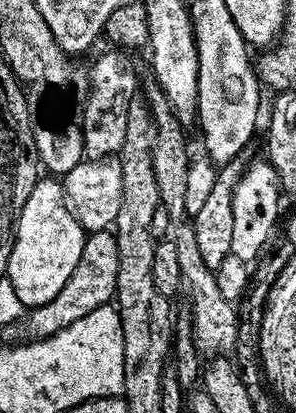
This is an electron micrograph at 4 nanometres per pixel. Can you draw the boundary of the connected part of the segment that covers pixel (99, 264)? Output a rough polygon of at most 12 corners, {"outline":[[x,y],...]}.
{"outline":[[111,231],[91,233],[66,286],[27,313],[36,338],[86,318],[116,295]]}

